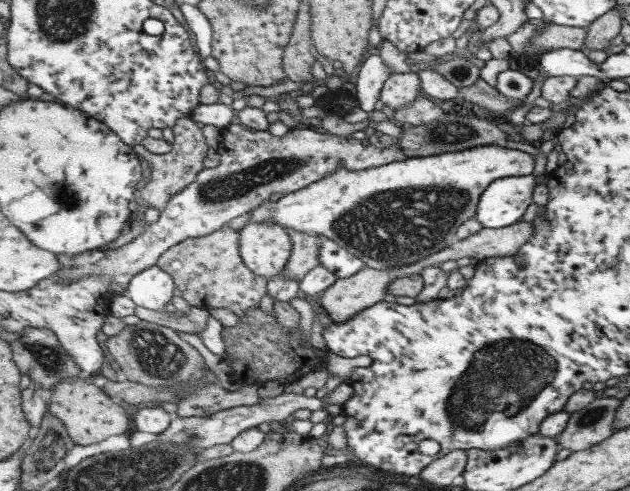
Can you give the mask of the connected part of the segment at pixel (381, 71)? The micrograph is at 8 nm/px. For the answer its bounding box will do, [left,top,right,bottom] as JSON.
[356,54,391,111]

